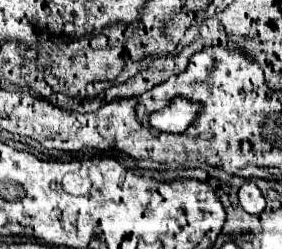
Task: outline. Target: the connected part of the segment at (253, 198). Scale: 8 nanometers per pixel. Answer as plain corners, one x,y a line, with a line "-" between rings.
244,181
240,191
238,191
238,197
240,197
240,205
252,213
252,215
258,215
264,211
266,207
266,201
264,201
264,195
260,193
260,189
256,187
256,183
252,181

